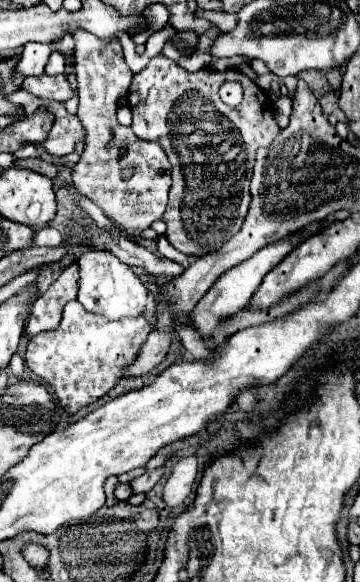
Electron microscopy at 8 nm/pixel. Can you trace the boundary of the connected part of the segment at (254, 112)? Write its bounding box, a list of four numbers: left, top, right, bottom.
[129,54,279,256]

